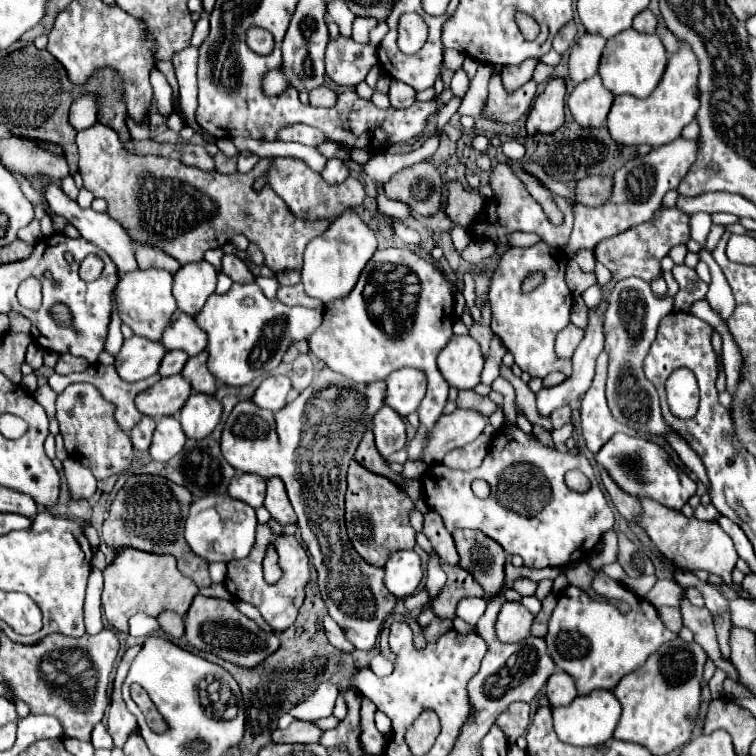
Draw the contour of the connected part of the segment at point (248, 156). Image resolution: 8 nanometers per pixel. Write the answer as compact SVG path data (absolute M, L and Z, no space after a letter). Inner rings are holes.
M240 153L240 159L238 159L238 171L240 173L246 173L250 171L256 163L258 163L260 157L256 157L254 153Z

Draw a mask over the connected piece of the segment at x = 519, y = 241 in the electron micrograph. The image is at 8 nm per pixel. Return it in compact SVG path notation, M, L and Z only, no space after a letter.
M516 233L516 235L512 235L510 245L516 245L516 247L530 247L530 245L536 245L538 241L540 241L538 235L532 235L532 233Z

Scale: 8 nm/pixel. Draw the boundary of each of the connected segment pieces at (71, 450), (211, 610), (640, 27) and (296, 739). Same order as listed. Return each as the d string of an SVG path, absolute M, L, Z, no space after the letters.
M74 383L66 387L56 399L56 419L60 421L60 433L64 437L64 447L68 455L80 461L92 471L92 475L102 481L110 475L118 475L128 469L134 459L134 447L126 431L114 419L114 403L106 401L100 391L90 383Z
M196 595L184 621L186 621L184 637L190 647L204 653L212 653L244 669L258 667L280 647L280 639L276 633L266 633L252 619L242 615L238 609L234 609L230 601L224 599L210 599L204 595Z
M646 9L646 11L642 11L640 15L634 17L634 25L632 27L636 31L640 31L640 33L656 33L656 25L658 25L656 15L650 9Z
M292 721L288 729L276 729L272 743L318 743L322 731L308 721Z

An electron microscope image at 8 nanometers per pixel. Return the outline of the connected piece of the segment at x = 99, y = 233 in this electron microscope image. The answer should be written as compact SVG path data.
M52 185L52 187L46 187L46 199L48 199L48 205L54 213L58 215L64 215L68 219L70 225L74 225L80 235L88 241L92 241L94 245L98 245L100 249L104 249L112 259L114 263L118 263L118 269L120 273L130 273L134 269L138 269L136 265L136 257L134 257L134 243L132 243L132 237L128 235L128 231L116 221L112 219L108 213L96 213L94 209L82 209L76 201L70 201L64 191L58 187L58 185Z

